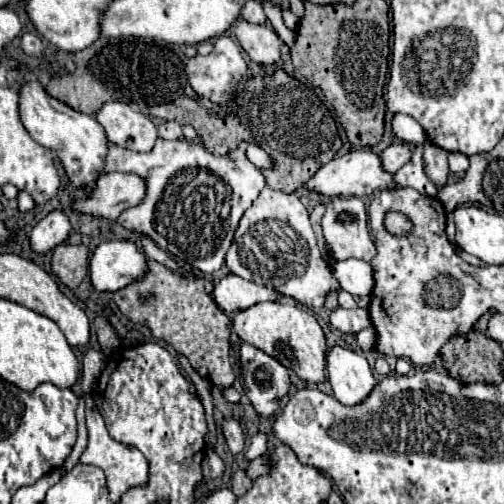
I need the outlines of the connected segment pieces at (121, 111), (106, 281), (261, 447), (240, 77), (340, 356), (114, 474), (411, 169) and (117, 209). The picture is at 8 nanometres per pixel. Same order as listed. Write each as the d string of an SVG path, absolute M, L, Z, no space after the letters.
M106 103L96 119L106 129L110 143L132 151L150 151L158 139L158 129L152 119L126 103Z
M132 239L104 241L90 259L90 277L96 291L118 291L148 271L148 257Z
M258 433L254 439L252 439L252 443L250 443L250 447L248 447L248 451L246 451L246 459L248 461L252 461L252 459L256 459L256 457L260 457L262 453L266 453L266 433Z
M220 35L216 39L214 51L210 55L190 57L188 63L186 63L186 73L188 73L188 83L198 93L198 97L206 97L220 107L226 107L230 103L230 99L234 99L234 95L236 95L238 83L250 77L248 75L248 65L246 65L246 59L242 55L240 45L228 35Z
M334 345L326 355L326 375L334 397L344 405L356 405L368 397L376 379L362 353Z
M84 395L86 397L86 425L88 425L88 447L80 457L80 463L88 463L94 467L100 467L106 473L106 483L108 483L108 491L110 491L110 499L112 503L118 503L120 495L134 487L134 485L144 485L148 481L148 463L146 457L130 445L118 443L108 435L108 429L104 425L104 419L94 403L92 395Z
M414 145L412 147L414 155L410 159L410 163L406 163L396 175L394 175L394 183L398 187L412 187L416 191L420 191L422 195L430 195L436 197L438 195L438 187L428 179L428 175L424 173L424 159L422 159L422 145Z
M104 173L90 197L74 201L74 209L116 221L126 207L136 207L146 197L146 181L130 173Z

